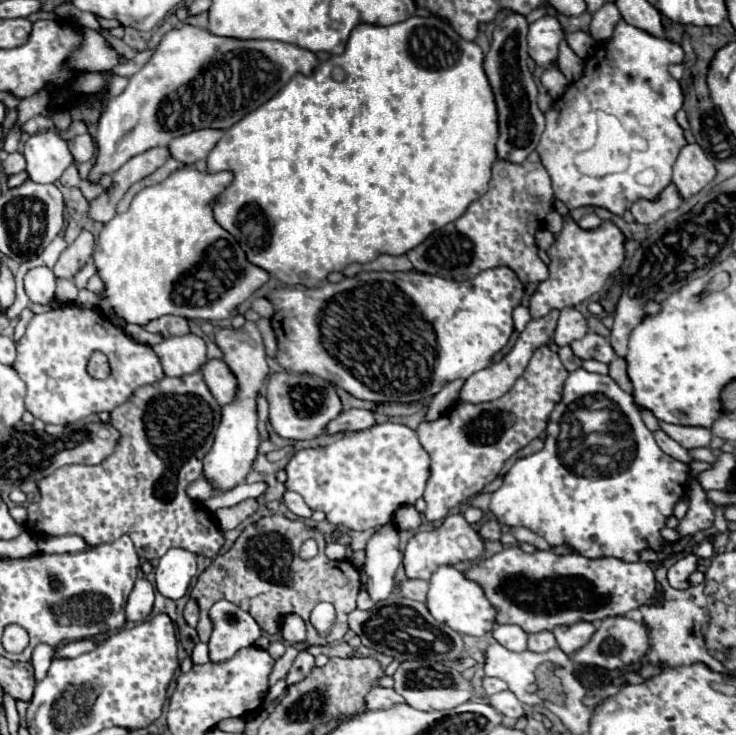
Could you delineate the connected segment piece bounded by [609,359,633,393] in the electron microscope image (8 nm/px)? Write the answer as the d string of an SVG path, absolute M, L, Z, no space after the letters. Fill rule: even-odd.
M613 361L613 363L609 363L609 377L625 391L625 393L631 393L633 391L633 387L631 387L631 381L629 381L629 377L627 377L627 365L625 365L625 361Z

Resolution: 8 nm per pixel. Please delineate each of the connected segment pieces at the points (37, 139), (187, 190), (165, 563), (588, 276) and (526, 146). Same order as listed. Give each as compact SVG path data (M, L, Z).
M57 131L31 135L23 155L29 179L35 183L57 183L63 171L73 163L67 141L63 141Z
M183 167L171 173L165 181L139 191L129 211L117 213L109 223L103 225L103 231L99 233L93 261L103 281L103 293L91 293L83 289L79 291L75 303L79 307L95 309L107 317L117 315L135 325L147 325L149 321L163 315L177 315L201 321L229 319L237 305L241 305L265 281L269 281L269 273L251 265L245 259L245 253L237 249L235 239L225 229L221 229L215 219L211 221L213 201L231 181L233 175L229 171L211 175L195 171L193 167Z
M181 547L169 549L159 559L155 575L159 593L177 601L187 593L191 579L197 575L197 555Z
M567 217L563 231L551 245L549 257L549 279L537 287L529 305L529 311L535 319L545 317L553 309L577 307L593 293L597 293L609 275L623 263L623 233L611 223L603 223L599 229L585 231L571 217Z
M509 15L493 31L491 47L485 55L483 69L491 83L497 115L499 115L499 139L497 139L497 159L523 163L537 147L541 133L545 129L545 117L537 105L537 85L533 81L531 69L527 65L527 21L523 15Z

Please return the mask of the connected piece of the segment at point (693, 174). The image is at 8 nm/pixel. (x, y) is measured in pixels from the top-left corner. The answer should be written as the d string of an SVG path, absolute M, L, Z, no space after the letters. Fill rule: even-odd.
M697 143L685 145L673 165L673 185L679 189L683 199L689 199L709 185L715 179L715 173L715 165L711 165Z

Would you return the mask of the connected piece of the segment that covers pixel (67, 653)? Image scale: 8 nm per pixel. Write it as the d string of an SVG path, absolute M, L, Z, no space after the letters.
M87 639L71 641L71 643L65 643L59 649L55 649L53 659L73 659L73 657L79 657L79 655L91 651L93 647L95 647L95 643L93 641L87 641Z

